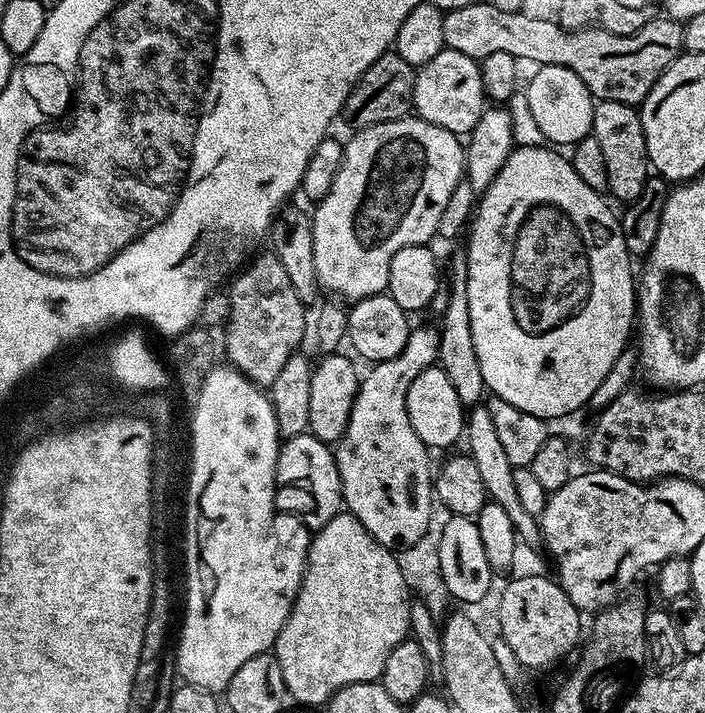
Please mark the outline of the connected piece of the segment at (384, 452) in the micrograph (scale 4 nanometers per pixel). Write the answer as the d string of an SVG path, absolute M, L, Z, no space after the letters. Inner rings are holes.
M402 346L402 350L394 358L389 360L378 360L371 365L372 368L368 373L363 373L360 389L356 391L354 398L354 406L350 410L350 422L346 426L343 436L340 437L338 443L334 448L334 455L336 458L336 465L338 466L338 474L342 478L342 490L344 491L344 502L347 511L351 512L353 516L358 518L358 522L362 522L362 526L366 526L366 530L385 548L393 550L401 550L414 546L422 534L426 532L427 523L430 522L430 502L434 497L434 472L433 469L428 469L428 455L430 449L428 445L422 442L422 438L418 438L418 434L414 430L414 426L410 426L410 414L406 410L406 398L410 390L410 382L414 382L414 378L418 378L418 374L410 364L410 348Z

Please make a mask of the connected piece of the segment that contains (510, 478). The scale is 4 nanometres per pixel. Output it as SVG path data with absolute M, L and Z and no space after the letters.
M476 406L467 413L464 426L463 439L468 440L467 455L472 457L478 471L481 472L482 484L486 486L489 499L500 506L510 517L510 522L514 524L517 537L530 545L535 545L541 541L540 525L537 517L527 513L523 509L519 495L516 493L514 485L514 467L506 458L506 449L502 446L502 441L498 438L498 429L494 426L494 421L490 419L490 410L487 406Z

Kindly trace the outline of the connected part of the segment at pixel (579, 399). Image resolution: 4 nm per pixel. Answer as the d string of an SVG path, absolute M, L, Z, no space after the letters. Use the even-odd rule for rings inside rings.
M519 146L513 147L511 154L506 158L506 162L492 182L490 186L479 197L478 203L474 208L474 215L470 220L470 231L468 236L468 248L466 247L466 255L468 258L468 297L470 298L470 334L474 334L474 350L478 350L478 362L482 366L482 378L484 379L484 387L495 399L505 400L510 402L510 406L518 406L518 410L523 412L539 413L540 403L544 400L544 412L545 417L548 416L568 416L571 412L579 410L583 404L587 405L592 399L594 390L598 390L598 385L602 383L602 378L606 378L606 373L610 371L610 366L614 366L614 362L618 358L618 354L622 354L625 348L629 347L630 340L628 335L633 335L634 321L637 319L638 313L636 310L636 297L638 295L638 284L634 279L634 268L632 272L632 264L634 264L633 257L628 255L626 250L626 242L624 241L624 235L620 229L620 221L617 213L612 213L610 205L604 201L605 197L601 193L590 190L590 186L586 186L586 182L582 182L582 178L578 178L578 174L574 174L574 166L571 159L567 155L559 156L559 151L553 150L548 146L541 146L539 148L522 148ZM539 384L544 384L544 396L540 393Z

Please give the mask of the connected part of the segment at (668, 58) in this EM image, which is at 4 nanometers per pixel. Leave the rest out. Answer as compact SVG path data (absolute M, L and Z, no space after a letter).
M489 2L462 6L462 10L444 13L442 38L445 48L458 50L476 61L490 54L510 54L515 59L534 58L541 65L568 67L578 74L597 101L609 100L639 106L658 78L681 55L684 29L677 21L657 18L646 22L634 34L610 34L601 28L569 30L559 22L530 18L521 11L500 10Z

